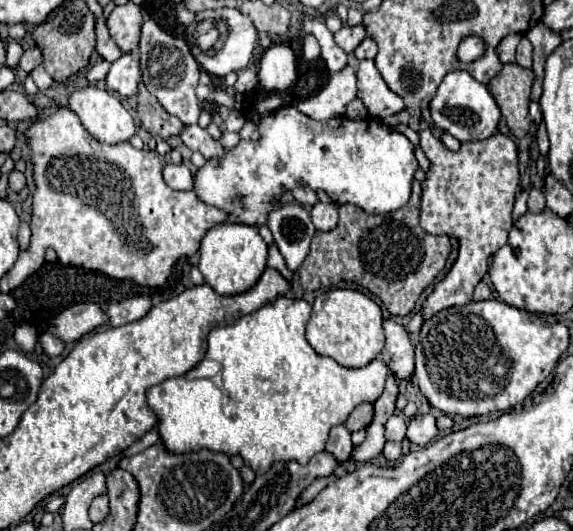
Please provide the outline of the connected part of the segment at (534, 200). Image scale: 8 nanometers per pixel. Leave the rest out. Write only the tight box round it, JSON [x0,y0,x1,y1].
[528,187,546,213]

